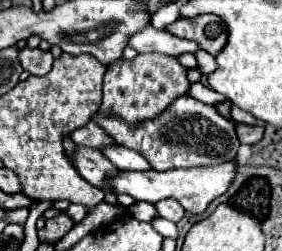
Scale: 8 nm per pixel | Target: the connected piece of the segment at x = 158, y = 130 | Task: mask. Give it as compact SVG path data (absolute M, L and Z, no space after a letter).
M180 96L178 100L174 100L166 112L162 112L158 118L154 120L146 120L140 126L128 126L124 120L120 118L108 118L108 116L100 116L94 114L92 116L94 122L98 122L106 134L110 134L118 144L132 148L136 152L140 152L154 170L174 170L174 168L192 168L192 166L216 166L216 164L224 164L236 158L240 140L236 136L236 124L228 118L224 118L214 106L202 104L198 100L194 100L192 96Z

